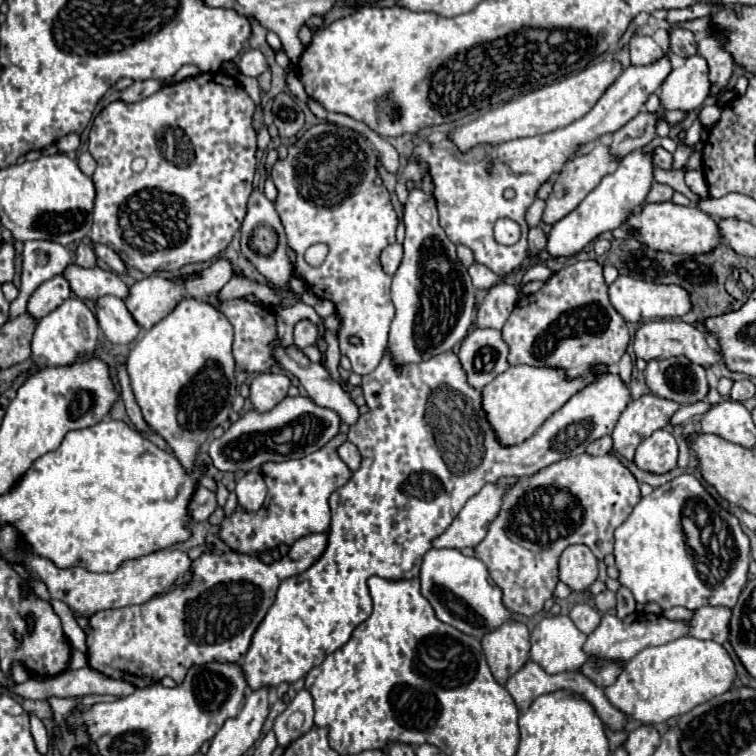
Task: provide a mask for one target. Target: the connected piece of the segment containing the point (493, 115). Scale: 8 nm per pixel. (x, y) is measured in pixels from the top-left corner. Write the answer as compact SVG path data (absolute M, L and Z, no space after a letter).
M602 60L594 66L588 66L556 84L550 86L542 86L538 90L532 90L516 100L510 100L486 114L482 114L480 118L476 118L470 124L464 124L456 130L452 130L448 136L456 142L456 146L466 152L476 144L500 144L500 142L508 142L508 140L516 140L516 138L524 138L524 136L536 136L536 134L544 134L550 132L554 128L562 128L578 118L582 118L586 112L590 112L590 108L598 102L598 98L606 92L606 88L622 74L622 64L618 60Z

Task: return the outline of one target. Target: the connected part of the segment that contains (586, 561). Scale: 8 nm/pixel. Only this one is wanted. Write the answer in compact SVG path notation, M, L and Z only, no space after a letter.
M572 544L560 554L558 570L564 584L576 592L582 592L598 578L598 560L584 544Z

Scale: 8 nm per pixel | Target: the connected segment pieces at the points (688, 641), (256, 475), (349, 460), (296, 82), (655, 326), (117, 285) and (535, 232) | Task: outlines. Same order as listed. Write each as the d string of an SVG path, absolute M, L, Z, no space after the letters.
M682 636L662 646L648 646L638 652L622 670L616 684L604 688L608 700L624 714L642 724L666 722L690 712L694 706L712 700L732 688L736 668L730 654L718 642Z
M258 470L248 472L236 482L236 494L238 494L238 504L244 506L250 512L256 512L264 498L266 498L266 484L262 480L262 474Z
M344 442L344 444L338 448L338 454L340 454L340 458L348 464L348 468L350 468L352 472L360 466L360 452L358 452L358 448L356 448L352 442Z
M287 74L286 82L290 92L299 100L307 102L308 95L296 74Z
M654 320L654 322L646 322L644 326L640 326L636 332L636 340L634 340L634 354L638 358L644 358L646 362L652 358L686 356L688 360L704 368L710 368L712 364L722 360L722 352L708 344L708 338L702 330L698 330L692 324L680 322L680 320Z
M68 264L62 272L62 276L68 280L70 290L80 298L94 302L100 296L112 294L118 298L124 298L128 294L128 286L120 280L118 274L102 268L82 268L78 264Z
M540 226L530 228L528 246L530 246L530 252L540 252L540 250L546 248L546 234L544 234L544 230Z

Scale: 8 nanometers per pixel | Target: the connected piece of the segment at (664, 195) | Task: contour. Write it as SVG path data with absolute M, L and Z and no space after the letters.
M654 184L646 196L646 204L652 204L652 202L668 202L672 198L674 190L670 186L664 186L664 184Z

